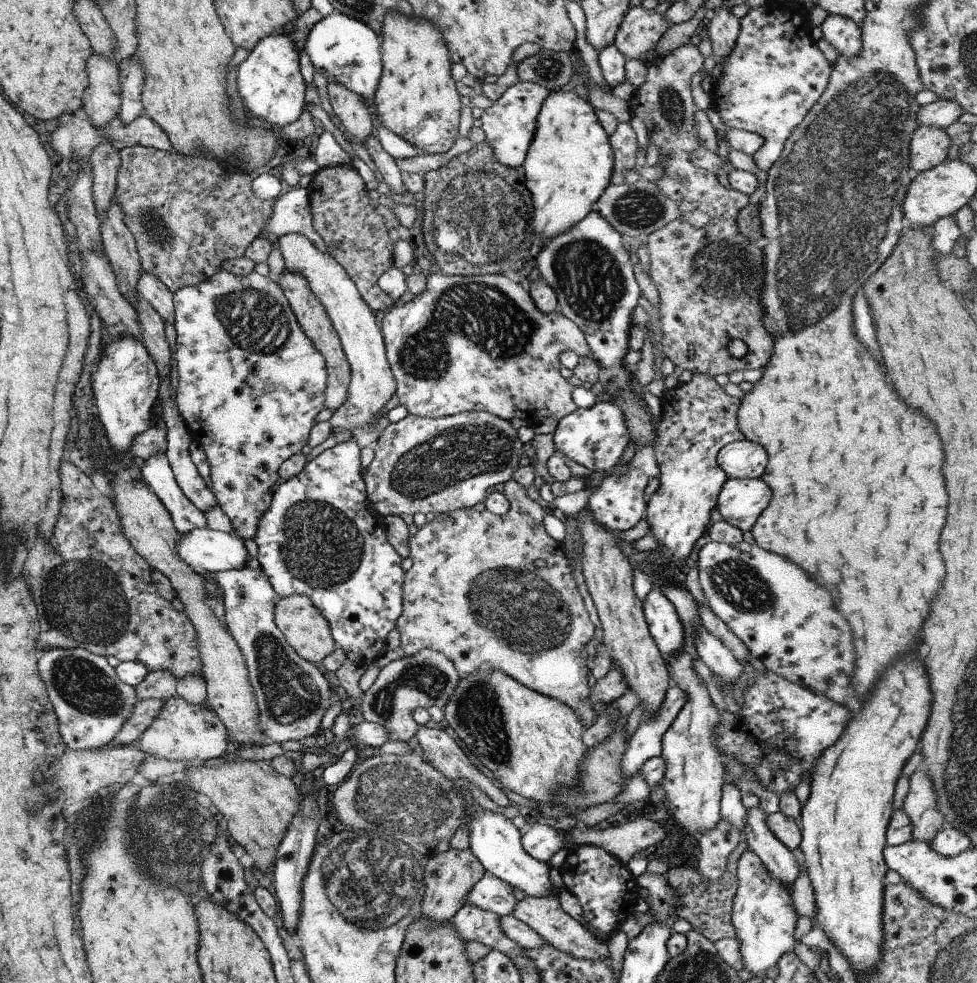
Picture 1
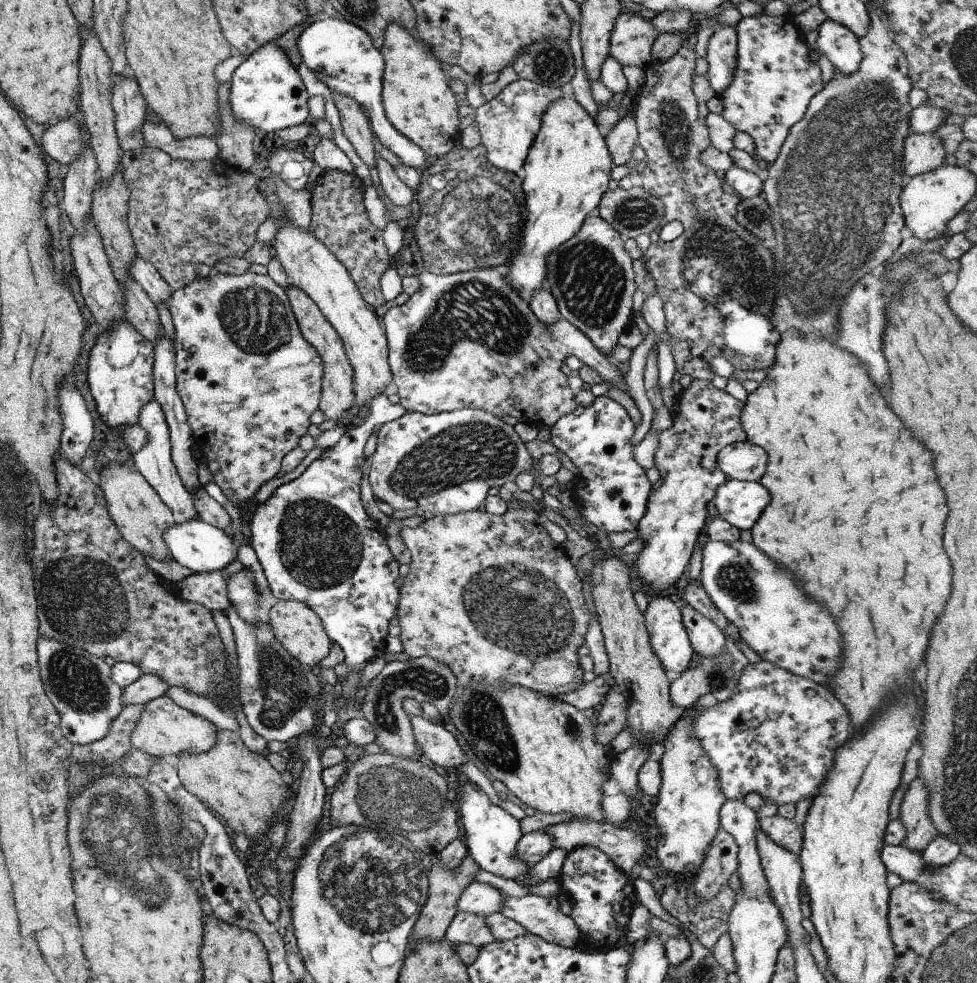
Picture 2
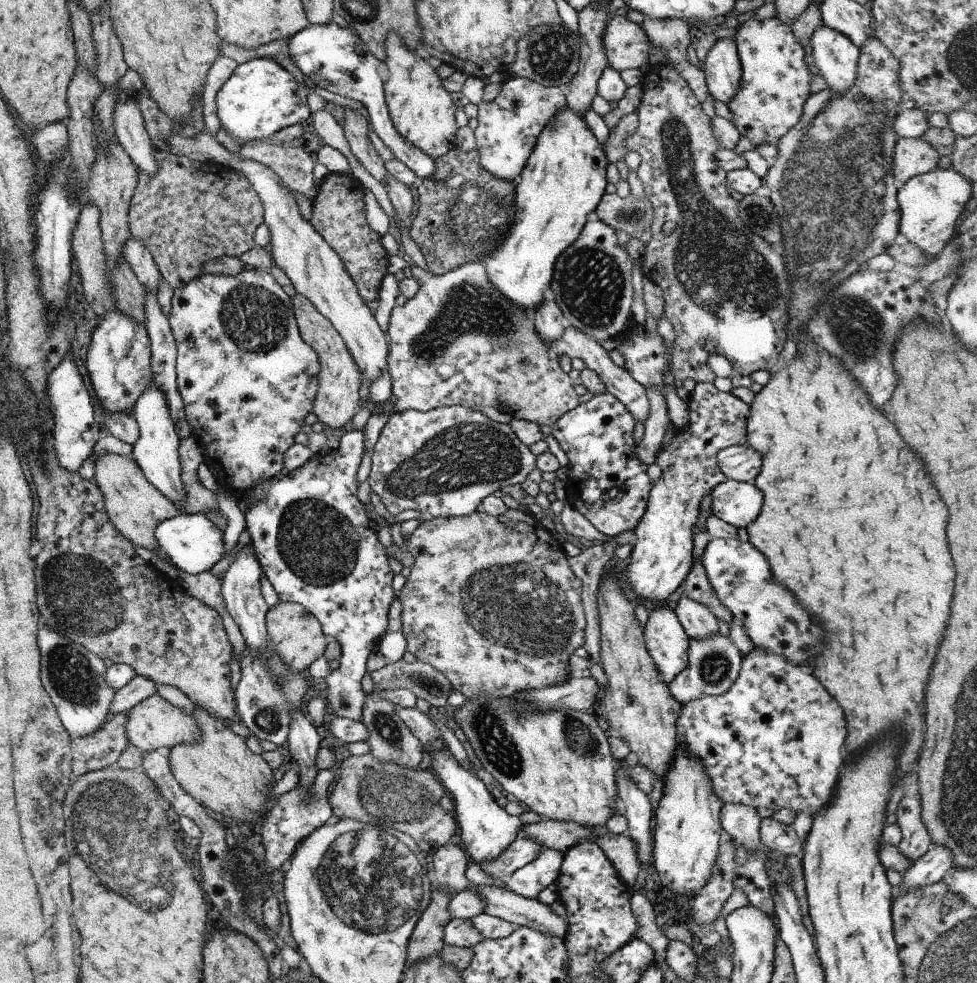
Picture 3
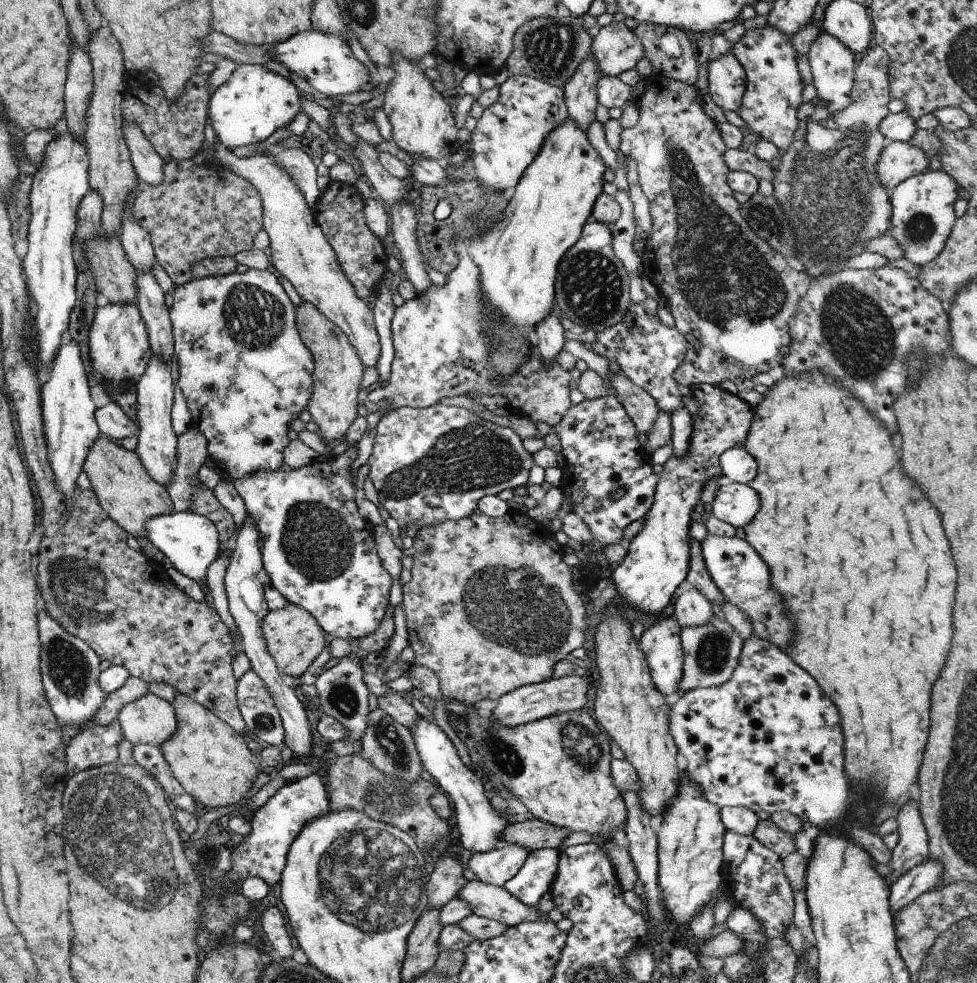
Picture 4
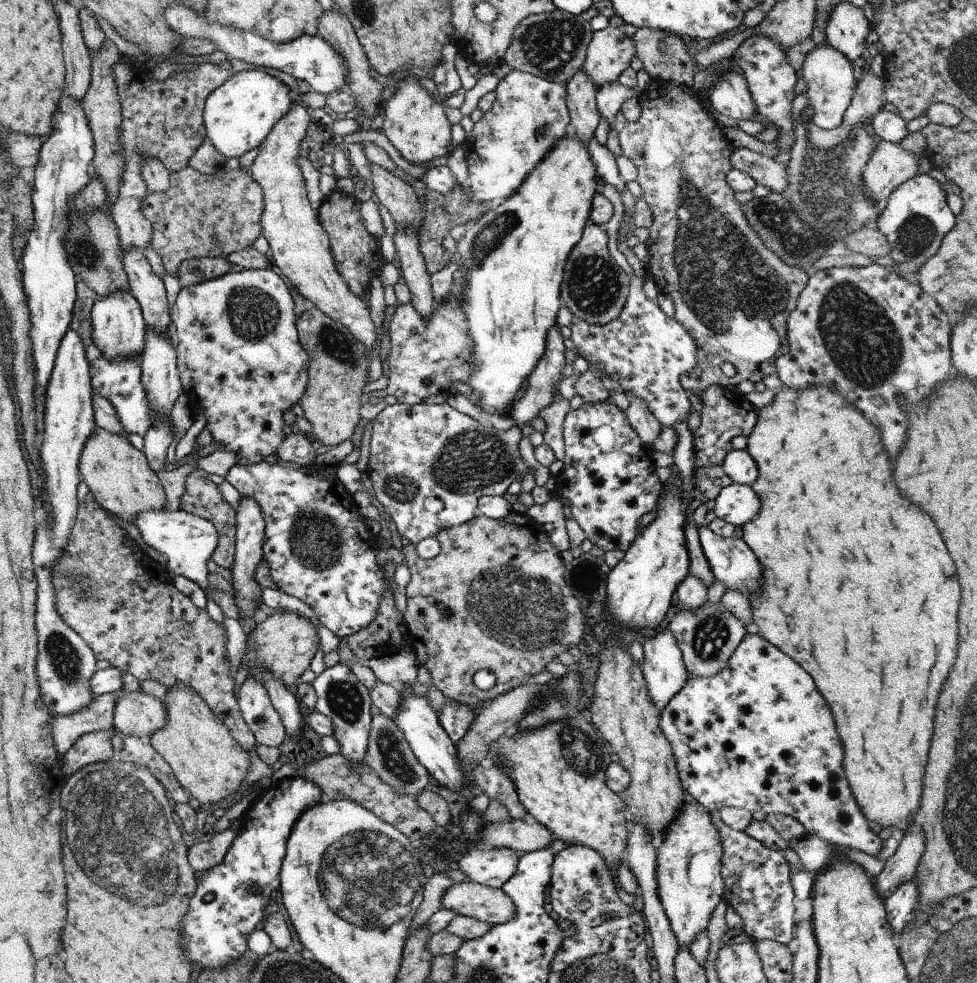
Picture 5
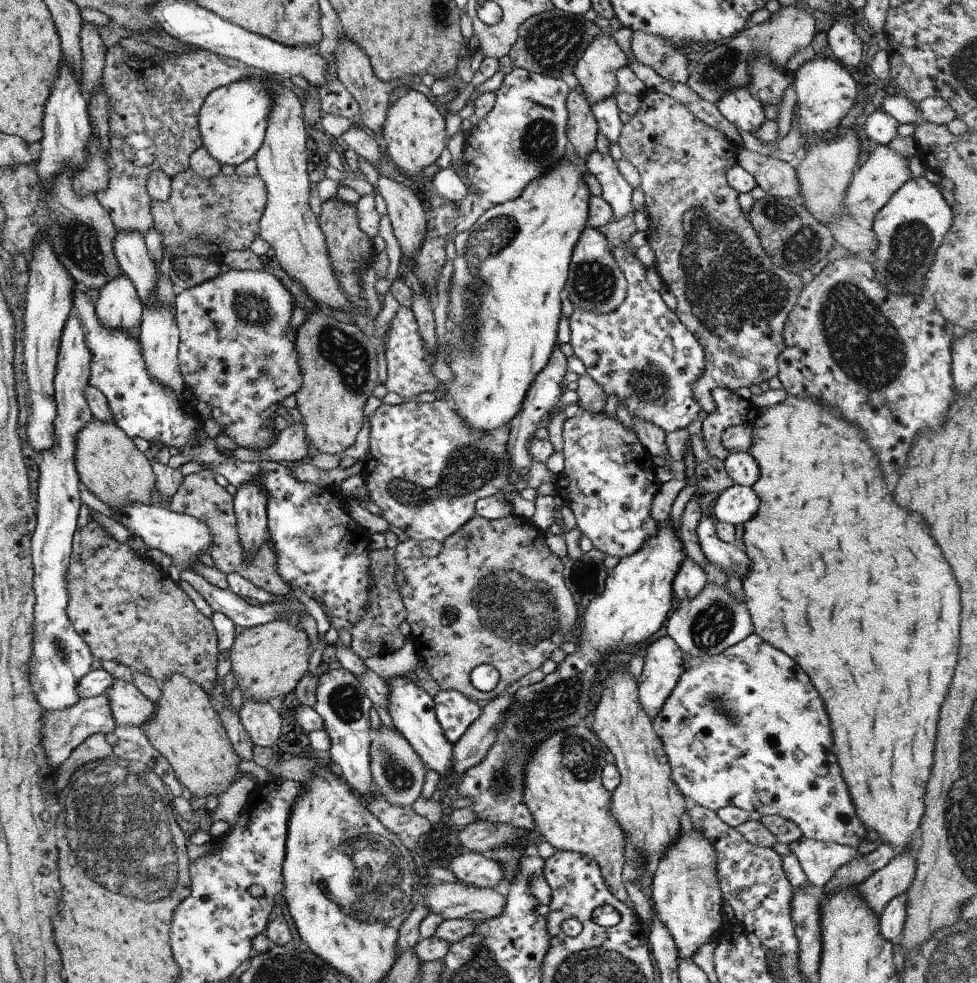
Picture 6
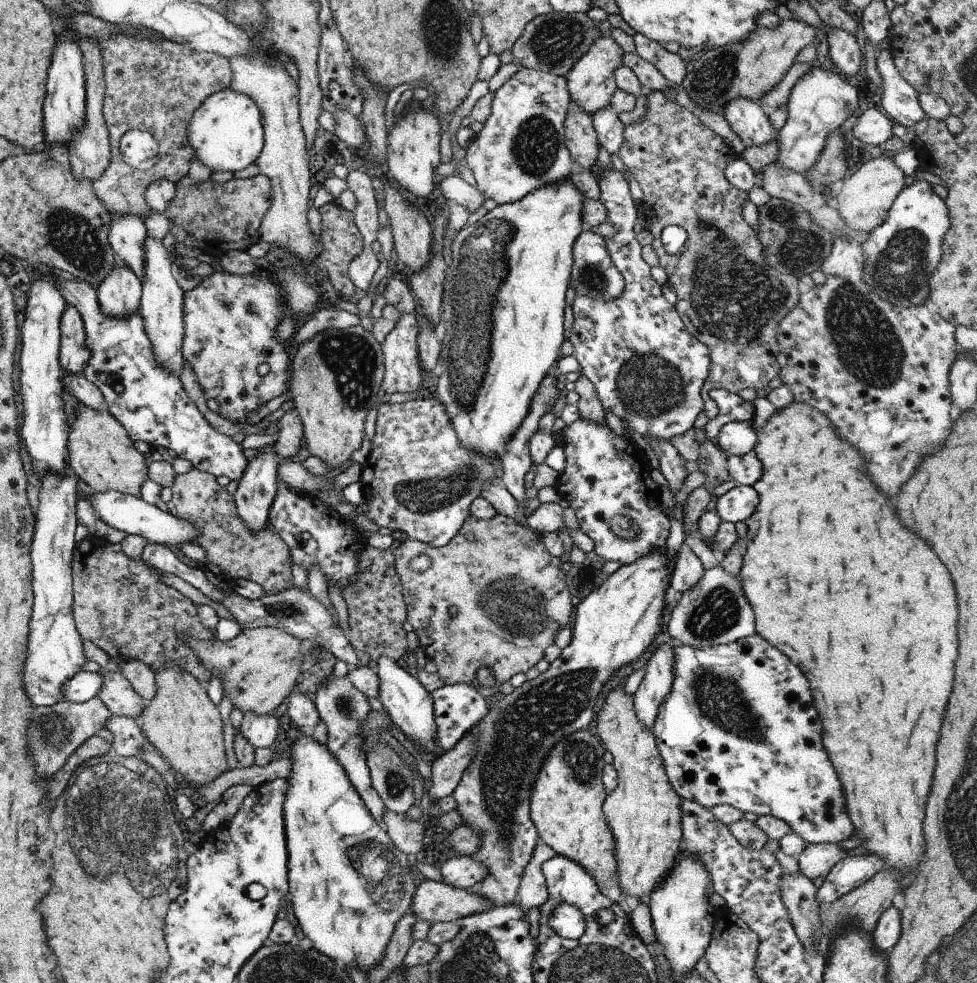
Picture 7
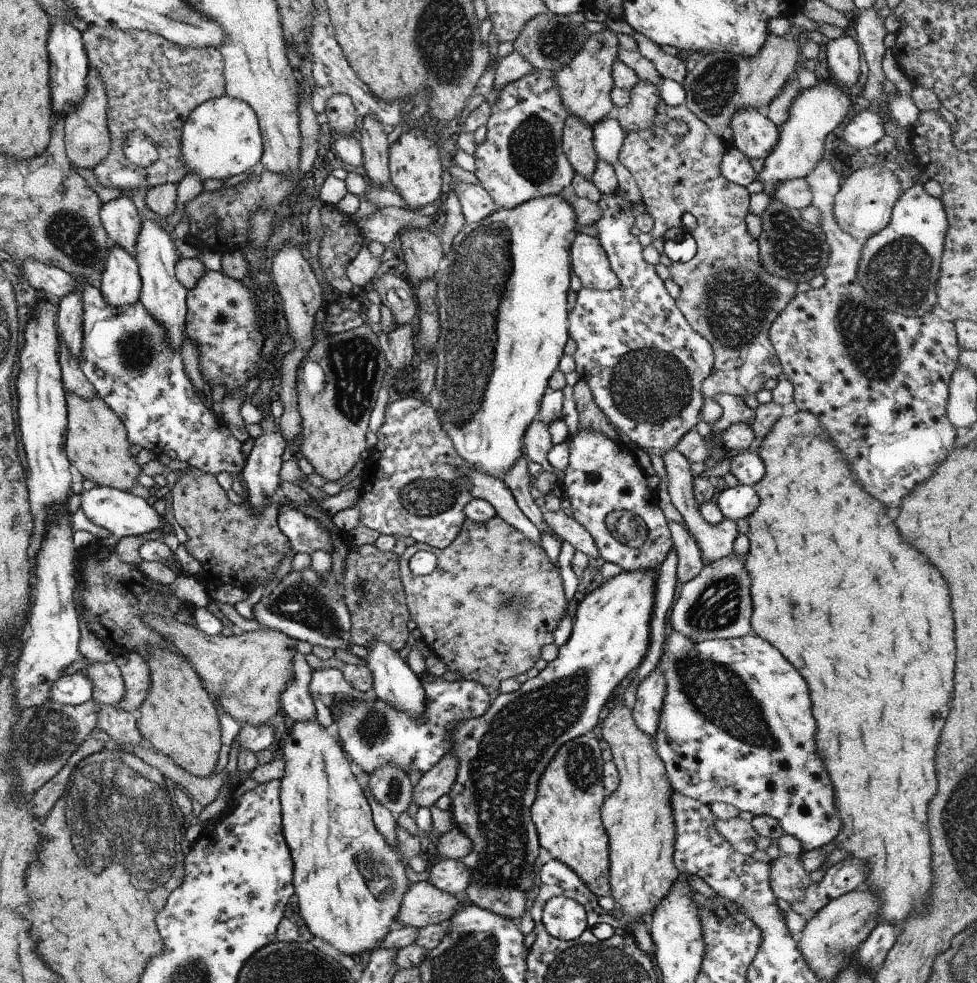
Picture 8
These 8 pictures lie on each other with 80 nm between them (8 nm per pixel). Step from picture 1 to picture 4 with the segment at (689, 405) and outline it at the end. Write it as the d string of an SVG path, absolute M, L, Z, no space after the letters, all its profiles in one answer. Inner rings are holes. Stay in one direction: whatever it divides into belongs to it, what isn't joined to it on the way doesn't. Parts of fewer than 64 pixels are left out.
M701 383L691 395L698 409L692 420L689 442L682 457L669 456L654 488L653 502L643 517L641 530L629 542L623 560L612 570L615 590L627 603L644 614L657 614L669 604L675 588L686 578L689 564L688 528L699 512L702 488L709 479L721 476L719 455L743 444L753 408L737 395L719 386Z

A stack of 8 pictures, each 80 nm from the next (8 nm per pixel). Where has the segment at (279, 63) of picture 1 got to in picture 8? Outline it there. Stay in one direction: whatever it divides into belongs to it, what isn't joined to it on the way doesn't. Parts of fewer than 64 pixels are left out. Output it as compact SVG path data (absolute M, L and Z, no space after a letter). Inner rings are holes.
M227 95L212 98L198 104L185 119L180 136L180 160L185 163L186 172L193 171L203 182L208 178L225 180L235 174L249 170L260 161L262 153L262 136L258 127L258 120L253 109L238 98Z

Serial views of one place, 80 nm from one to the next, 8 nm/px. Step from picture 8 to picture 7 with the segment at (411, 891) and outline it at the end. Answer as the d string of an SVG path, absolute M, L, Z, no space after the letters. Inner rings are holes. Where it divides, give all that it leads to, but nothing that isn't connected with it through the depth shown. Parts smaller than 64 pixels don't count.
M427 879L417 884L409 913L413 913L417 921L426 920L433 924L437 921L461 920L491 907L495 907L495 904L485 897L443 881Z

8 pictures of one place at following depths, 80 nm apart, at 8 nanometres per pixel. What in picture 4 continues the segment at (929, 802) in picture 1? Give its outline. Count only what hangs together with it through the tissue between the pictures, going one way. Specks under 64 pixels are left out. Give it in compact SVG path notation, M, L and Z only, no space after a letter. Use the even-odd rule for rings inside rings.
M911 799L909 802L905 802L904 805L901 805L901 808L897 811L895 820L897 823L896 833L898 834L898 841L891 850L892 857L887 865L887 868L892 871L889 875L886 874L883 877L888 886L913 865L918 865L928 858L928 838L925 827L920 819L918 802Z

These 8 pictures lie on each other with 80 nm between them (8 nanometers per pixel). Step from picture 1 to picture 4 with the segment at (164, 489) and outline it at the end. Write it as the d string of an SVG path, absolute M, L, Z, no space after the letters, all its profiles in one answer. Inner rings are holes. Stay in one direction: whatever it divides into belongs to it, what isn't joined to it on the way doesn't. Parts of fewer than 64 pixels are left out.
M152 354L141 378L134 386L136 387L136 417L134 420L138 431L137 444L133 452L137 455L149 478L152 478L153 482L158 485L166 487L177 466L176 442L179 439L179 436L173 433L169 422L169 411L173 402L173 378L171 378L170 366L165 366L158 357Z

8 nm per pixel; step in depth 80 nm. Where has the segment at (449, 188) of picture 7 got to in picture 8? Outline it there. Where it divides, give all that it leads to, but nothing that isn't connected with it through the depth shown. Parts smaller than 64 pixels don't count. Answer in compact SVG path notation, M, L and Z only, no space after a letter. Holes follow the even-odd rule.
M455 180L450 186L454 189L453 194L459 201L466 224L479 222L497 209L494 208L495 204L491 197L479 184L473 185Z

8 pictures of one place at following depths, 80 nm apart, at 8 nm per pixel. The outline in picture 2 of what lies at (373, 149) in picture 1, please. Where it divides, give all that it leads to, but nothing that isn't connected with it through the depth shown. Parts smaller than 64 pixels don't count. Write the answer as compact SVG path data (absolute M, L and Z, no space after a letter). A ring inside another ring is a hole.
M379 153L374 154L374 165L377 170L379 184L384 192L384 200L397 206L405 206L411 202L411 189L407 188L396 175L394 168L387 163Z

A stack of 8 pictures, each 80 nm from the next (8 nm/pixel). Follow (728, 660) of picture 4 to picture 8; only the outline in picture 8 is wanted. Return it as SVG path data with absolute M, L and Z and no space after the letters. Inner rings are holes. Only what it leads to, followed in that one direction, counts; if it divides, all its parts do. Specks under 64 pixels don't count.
M728 557L715 559L707 563L693 580L682 584L679 596L670 608L669 624L672 630L696 643L734 639L749 633L752 630L752 602L744 562L744 557L742 560Z

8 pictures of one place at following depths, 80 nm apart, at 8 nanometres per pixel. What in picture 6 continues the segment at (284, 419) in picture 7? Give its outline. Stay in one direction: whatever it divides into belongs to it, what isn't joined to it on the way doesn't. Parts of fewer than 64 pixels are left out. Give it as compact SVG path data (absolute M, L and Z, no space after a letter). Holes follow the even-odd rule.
M289 421L288 427L278 432L274 443L268 449L254 454L254 450L236 447L230 452L230 456L239 462L297 462L311 454L310 448L304 435L304 426Z

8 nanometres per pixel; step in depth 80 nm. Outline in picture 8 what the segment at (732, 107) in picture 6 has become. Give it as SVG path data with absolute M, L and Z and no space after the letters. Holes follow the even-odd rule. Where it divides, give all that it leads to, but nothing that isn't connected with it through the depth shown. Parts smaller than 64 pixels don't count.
M751 107L738 108L729 119L731 146L749 158L765 158L778 139L778 128Z

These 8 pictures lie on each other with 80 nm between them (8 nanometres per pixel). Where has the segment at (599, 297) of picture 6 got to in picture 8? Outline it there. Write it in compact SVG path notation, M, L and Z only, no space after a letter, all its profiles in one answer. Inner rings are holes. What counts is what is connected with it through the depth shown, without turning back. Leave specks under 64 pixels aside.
M576 233L568 251L571 272L579 278L581 288L610 291L618 287L619 279L595 237Z

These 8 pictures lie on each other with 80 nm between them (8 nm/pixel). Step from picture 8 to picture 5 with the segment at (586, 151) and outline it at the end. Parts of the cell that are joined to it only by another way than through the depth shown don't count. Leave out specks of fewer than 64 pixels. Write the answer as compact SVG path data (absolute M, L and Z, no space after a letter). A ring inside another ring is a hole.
M581 69L564 83L564 87L566 94L564 101L570 118L569 129L587 146L599 120L594 98L596 88L589 75Z

